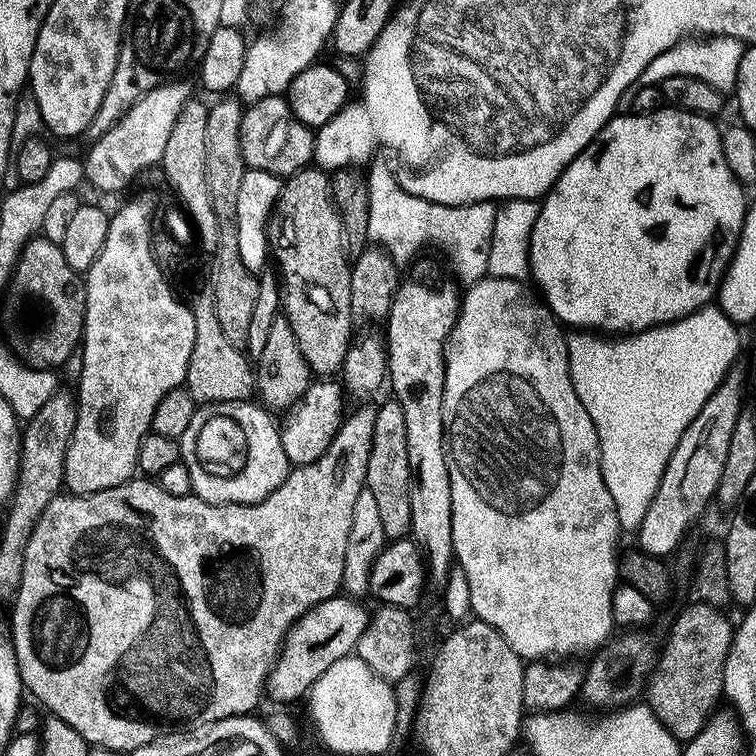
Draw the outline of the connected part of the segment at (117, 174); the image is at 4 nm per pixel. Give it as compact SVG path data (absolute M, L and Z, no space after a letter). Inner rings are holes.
M173 78L159 84L145 96L137 100L126 110L118 123L110 126L102 138L91 141L88 157L83 157L84 179L92 183L100 192L120 192L135 176L143 174L147 168L159 165L162 153L166 150L166 141L170 138L170 130L174 130L174 122L178 122L178 114L182 114L182 106L193 95L192 88L183 84L180 78Z

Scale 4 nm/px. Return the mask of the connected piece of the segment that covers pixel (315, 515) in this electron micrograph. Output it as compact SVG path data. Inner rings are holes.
M360 406L357 412L345 415L338 434L334 434L322 458L309 464L295 465L282 486L257 504L211 504L195 494L171 496L152 478L133 478L122 486L87 492L85 496L55 496L50 506L42 510L42 518L38 518L38 526L34 526L34 534L30 534L30 542L26 542L22 578L11 601L12 645L18 658L20 681L24 683L27 695L36 696L35 703L41 709L49 708L47 711L51 715L74 726L74 730L78 730L78 734L82 734L84 741L93 749L105 748L117 754L130 754L152 740L159 740L162 734L186 732L222 718L255 713L260 699L265 699L268 675L280 655L284 635L298 618L341 591L342 566L346 566L346 542L350 542L354 505L358 494L362 494L366 486L370 446L374 442L376 408L364 407L368 406Z

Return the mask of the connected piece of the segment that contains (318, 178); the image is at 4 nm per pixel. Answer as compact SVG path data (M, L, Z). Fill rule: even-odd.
M309 166L283 181L278 201L278 212L284 215L280 236L286 243L275 249L274 260L280 263L278 277L281 285L281 309L290 322L291 330L298 341L298 348L306 358L308 368L320 378L337 375L344 367L345 356L353 341L352 303L350 302L350 278L354 274L350 256L346 251L344 217L332 196L332 181L329 173L319 166Z

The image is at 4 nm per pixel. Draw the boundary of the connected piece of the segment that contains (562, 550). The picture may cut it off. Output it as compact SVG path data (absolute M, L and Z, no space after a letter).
M491 275L463 289L456 321L452 333L448 336L448 346L444 349L442 402L444 443L448 450L452 499L452 550L455 563L466 574L470 590L471 615L498 630L524 662L556 658L552 656L576 656L579 652L592 654L608 643L614 632L612 593L618 586L616 539L622 535L618 514L614 510L614 498L610 498L610 490L606 490L606 482L602 478L600 443L596 427L590 414L586 414L586 406L582 406L574 390L574 382L570 378L565 329L543 299L537 298L534 292L532 297L531 291L533 292L533 289L527 283Z

